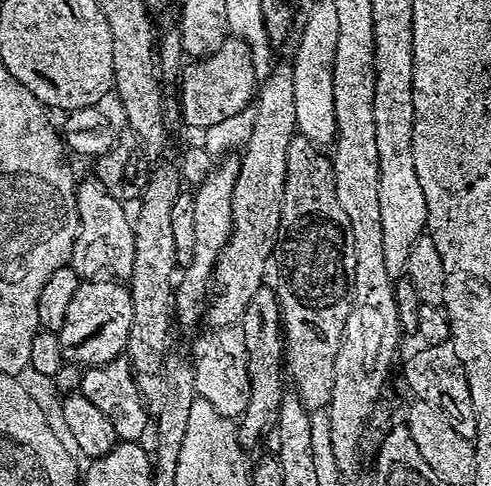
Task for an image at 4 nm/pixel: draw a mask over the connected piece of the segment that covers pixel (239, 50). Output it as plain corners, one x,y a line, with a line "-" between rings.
227,38
215,52
191,64
194,65
191,68
189,65
183,71
180,77
182,89
176,93
178,109
182,112
182,124
185,127
198,130
216,127
232,115
251,107
256,96
256,79
250,48
243,40

